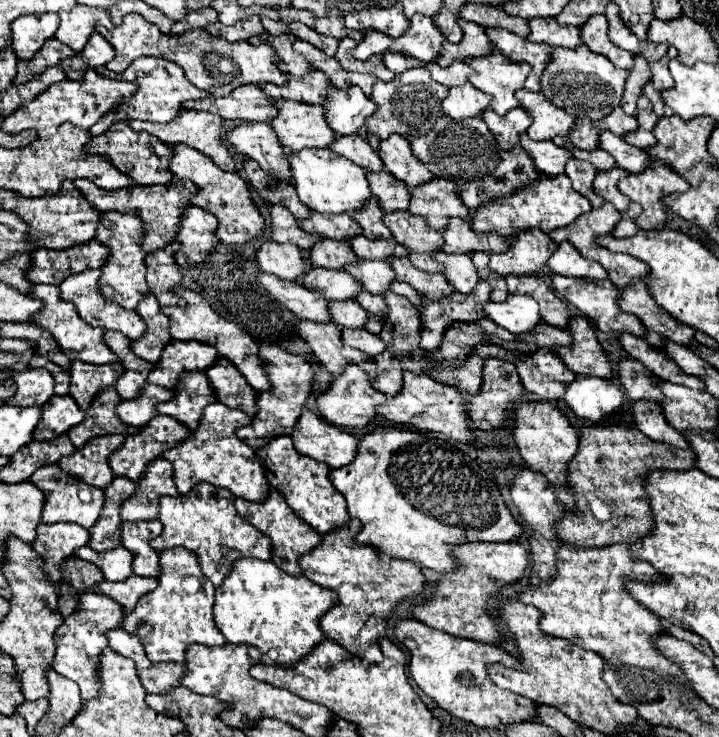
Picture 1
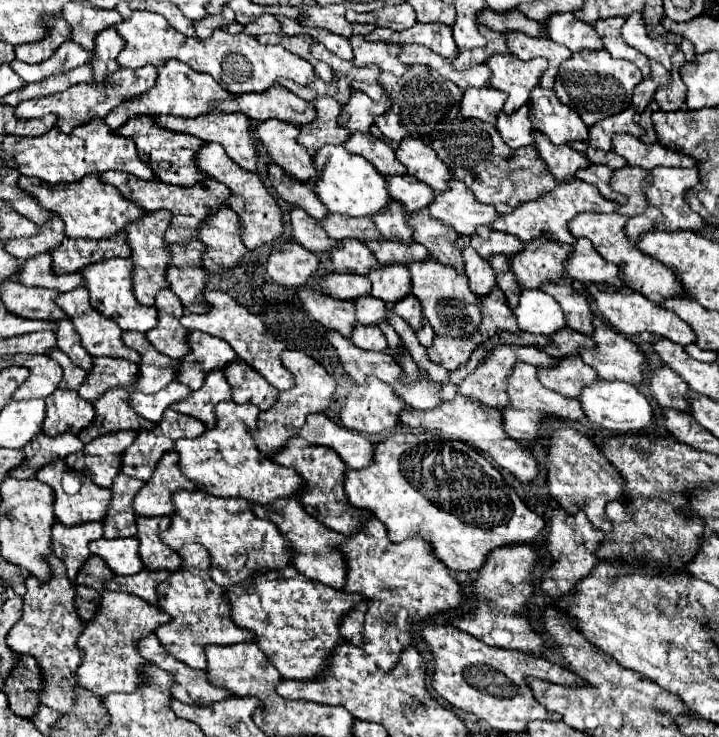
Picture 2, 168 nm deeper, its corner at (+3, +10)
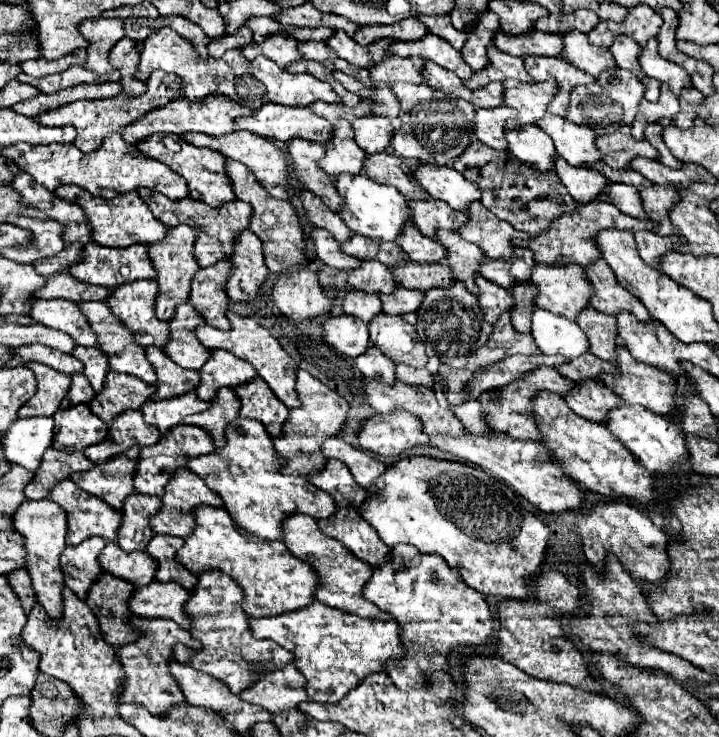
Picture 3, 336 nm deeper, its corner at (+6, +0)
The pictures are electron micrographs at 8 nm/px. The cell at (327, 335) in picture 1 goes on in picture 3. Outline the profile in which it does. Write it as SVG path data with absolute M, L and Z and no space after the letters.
M364 380L364 386L366 386L366 394L368 394L368 404L376 412L380 412L380 414L388 414L392 410L408 410L408 412L414 412L424 422L424 432L428 436L432 436L432 434L462 436L466 432L464 424L454 416L454 412L450 408L442 408L436 402L434 392L430 392L424 386L410 386L410 384L404 384L400 380L396 380L392 386L388 386L384 382L376 382L376 380Z

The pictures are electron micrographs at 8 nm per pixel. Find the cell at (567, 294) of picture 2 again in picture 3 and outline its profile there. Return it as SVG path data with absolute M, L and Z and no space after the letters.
M586 308L584 312L580 312L576 324L580 324L580 328L586 332L594 356L606 362L616 362L616 346L618 346L616 316L600 314L594 308Z

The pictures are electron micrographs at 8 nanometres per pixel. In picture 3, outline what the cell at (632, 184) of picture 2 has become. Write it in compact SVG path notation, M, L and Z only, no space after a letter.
M648 186L640 188L640 196L644 200L644 210L648 212L648 218L658 222L662 236L672 236L676 228L670 222L670 210L680 202L680 196L676 194L674 188L660 188L660 186Z

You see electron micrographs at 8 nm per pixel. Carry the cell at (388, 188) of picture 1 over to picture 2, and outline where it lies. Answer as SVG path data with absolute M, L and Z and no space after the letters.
M405 174L405 176L385 176L385 180L389 196L399 200L407 214L425 208L433 202L433 190L429 186L423 186L423 182L419 182L417 178Z

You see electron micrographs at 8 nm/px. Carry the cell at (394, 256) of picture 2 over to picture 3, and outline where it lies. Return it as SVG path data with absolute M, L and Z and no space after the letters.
M408 262L400 268L392 268L396 282L404 288L432 290L432 288L450 288L454 284L454 274L448 264L416 264Z

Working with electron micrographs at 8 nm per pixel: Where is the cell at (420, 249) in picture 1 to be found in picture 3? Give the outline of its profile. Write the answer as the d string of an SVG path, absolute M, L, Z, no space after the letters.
M440 232L440 244L448 248L448 264L452 266L456 280L462 280L468 292L480 296L474 278L478 276L480 264L484 264L488 256L476 244L462 240L456 232Z

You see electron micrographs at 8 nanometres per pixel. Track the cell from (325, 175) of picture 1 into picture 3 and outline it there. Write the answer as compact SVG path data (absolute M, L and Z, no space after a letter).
M362 174L360 176L338 176L336 186L342 196L340 216L346 222L346 226L360 236L392 242L402 234L404 226L412 222L412 210L408 206L408 200L392 186L376 184L374 180Z

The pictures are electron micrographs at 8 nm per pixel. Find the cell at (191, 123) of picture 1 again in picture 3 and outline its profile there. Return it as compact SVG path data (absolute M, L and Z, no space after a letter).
M240 130L240 132L232 132L228 136L200 136L200 134L188 134L184 136L186 142L194 144L194 146L204 146L204 148L212 148L220 154L224 154L230 160L240 160L242 164L246 164L260 182L264 182L266 186L286 186L288 178L290 178L290 166L284 160L284 152L268 138L256 136L252 132Z

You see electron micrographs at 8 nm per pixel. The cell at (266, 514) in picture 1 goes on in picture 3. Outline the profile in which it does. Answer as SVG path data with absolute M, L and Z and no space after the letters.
M290 516L288 524L284 524L284 542L286 548L300 560L312 564L320 576L320 586L316 590L316 598L332 608L340 608L344 612L352 612L356 616L366 616L374 620L394 620L390 614L382 612L376 604L362 596L364 584L370 580L374 568L362 560L358 560L342 542L326 536L318 528L318 520L312 516Z

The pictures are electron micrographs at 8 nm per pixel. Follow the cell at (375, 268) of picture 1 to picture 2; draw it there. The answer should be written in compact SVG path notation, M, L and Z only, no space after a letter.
M389 264L377 266L369 272L373 284L373 296L383 300L385 304L395 304L399 298L405 298L411 292L411 276L407 274L407 266Z

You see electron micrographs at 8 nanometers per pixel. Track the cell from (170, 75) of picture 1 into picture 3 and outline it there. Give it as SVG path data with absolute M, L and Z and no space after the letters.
M222 94L208 96L204 102L190 102L186 98L180 98L180 100L174 100L172 104L168 104L168 108L158 108L156 112L148 112L148 116L144 116L144 120L138 120L136 124L130 124L128 128L124 128L122 136L128 144L134 144L134 146L158 132L162 132L162 134L202 132L202 134L220 136L220 134L234 132L234 120L238 116L250 116L250 114L252 114L250 108L244 108L242 104L230 100L228 96L222 96Z

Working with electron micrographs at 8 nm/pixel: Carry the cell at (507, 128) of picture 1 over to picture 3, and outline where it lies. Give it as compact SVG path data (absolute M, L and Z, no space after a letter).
M538 126L522 128L520 132L506 132L508 150L520 160L528 162L530 168L538 172L552 172L556 162L556 148L548 134L544 134Z

